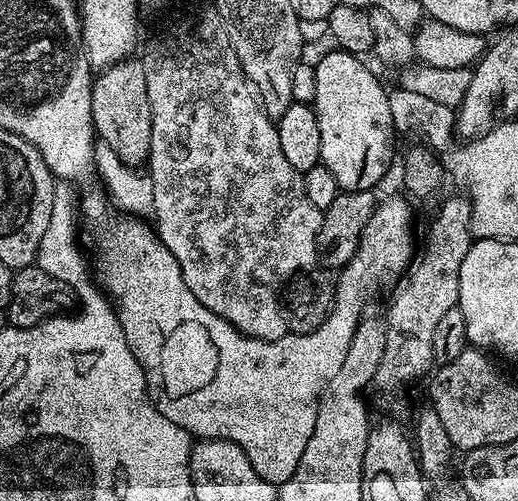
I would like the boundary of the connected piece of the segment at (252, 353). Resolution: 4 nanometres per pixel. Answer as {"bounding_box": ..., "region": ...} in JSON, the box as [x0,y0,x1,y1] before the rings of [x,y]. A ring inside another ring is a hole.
{"bounding_box":[82,193,413,484],"region":[[[103,193],[100,194],[88,194],[84,198],[84,206],[82,202],[83,217],[85,214],[92,221],[92,226],[96,229],[96,238],[100,241],[100,247],[96,250],[96,262],[94,258],[94,278],[100,289],[108,295],[116,311],[116,319],[122,324],[122,332],[126,332],[126,344],[130,348],[130,352],[134,352],[134,356],[142,368],[144,379],[148,385],[148,397],[151,398],[153,406],[158,412],[162,412],[162,416],[166,416],[166,420],[174,420],[174,424],[178,424],[178,428],[185,430],[193,439],[221,438],[227,442],[238,444],[244,449],[254,472],[258,472],[258,476],[262,476],[262,480],[273,484],[290,480],[290,476],[294,476],[294,472],[298,468],[298,460],[302,460],[302,452],[306,452],[306,444],[310,444],[310,436],[314,432],[314,420],[316,419],[316,404],[320,400],[320,393],[324,391],[326,384],[330,384],[331,378],[338,376],[338,368],[342,368],[342,360],[346,360],[346,352],[350,349],[350,340],[354,340],[354,332],[358,328],[360,319],[365,317],[367,310],[364,309],[368,306],[368,290],[378,289],[385,281],[395,283],[413,265],[411,204],[404,198],[388,198],[385,202],[383,199],[377,205],[374,216],[370,216],[370,224],[366,224],[366,228],[362,232],[360,247],[356,249],[355,256],[349,260],[346,268],[339,271],[340,287],[338,285],[335,287],[332,311],[319,328],[311,330],[308,334],[289,332],[278,340],[267,342],[257,338],[247,338],[245,334],[235,330],[229,322],[222,320],[222,316],[210,312],[210,308],[206,308],[206,304],[202,304],[198,300],[198,296],[194,296],[194,292],[190,292],[190,288],[186,288],[186,280],[182,280],[182,268],[178,264],[178,260],[174,260],[170,248],[162,245],[155,229],[149,223],[148,226],[144,223],[147,221],[136,216],[115,218],[114,215],[108,214],[109,199]]]}

